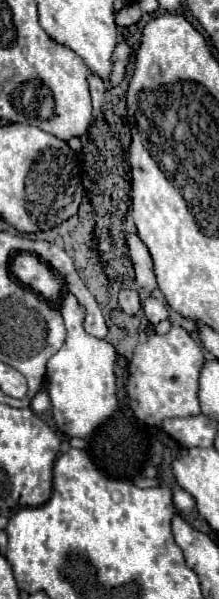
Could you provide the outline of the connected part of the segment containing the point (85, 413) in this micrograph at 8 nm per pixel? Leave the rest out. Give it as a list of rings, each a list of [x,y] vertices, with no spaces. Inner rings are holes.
[[[65,291],[61,301],[61,315],[67,329],[63,347],[47,361],[47,393],[56,426],[69,437],[89,437],[93,431],[115,415],[117,411],[117,385],[115,385],[115,359],[117,351],[107,339],[97,339],[83,331],[83,309],[75,295]]]

